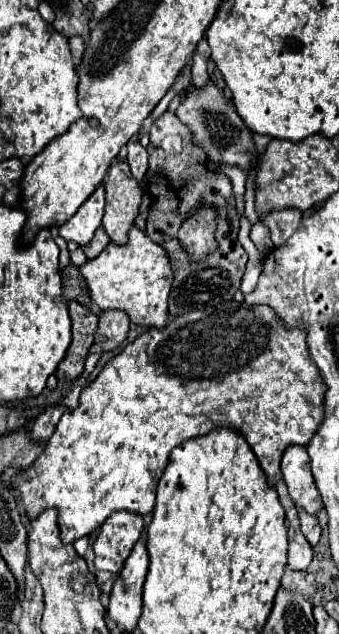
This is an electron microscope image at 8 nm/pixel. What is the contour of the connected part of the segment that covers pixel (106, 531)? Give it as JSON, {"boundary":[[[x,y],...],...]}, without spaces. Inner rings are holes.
{"boundary":[[[128,511],[112,513],[112,517],[108,517],[108,521],[100,527],[100,535],[94,541],[96,569],[120,573],[134,543],[142,535],[142,527],[142,515]]]}

